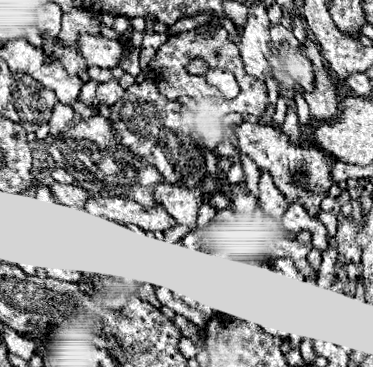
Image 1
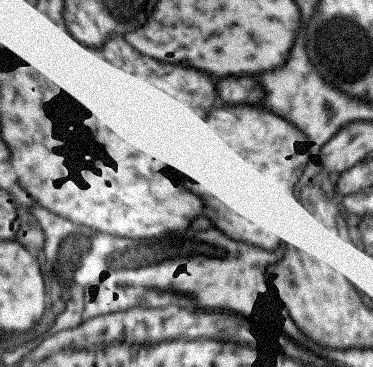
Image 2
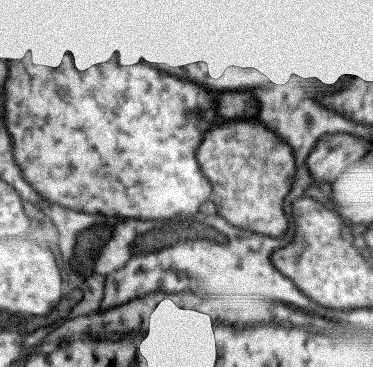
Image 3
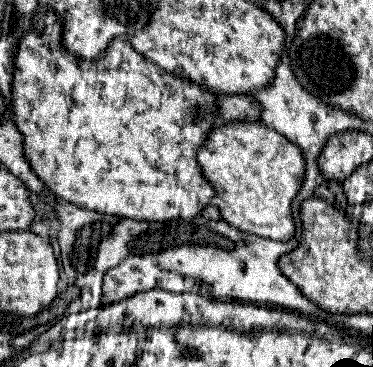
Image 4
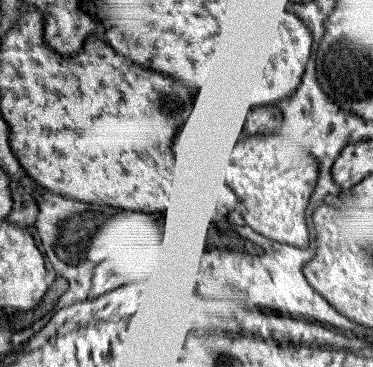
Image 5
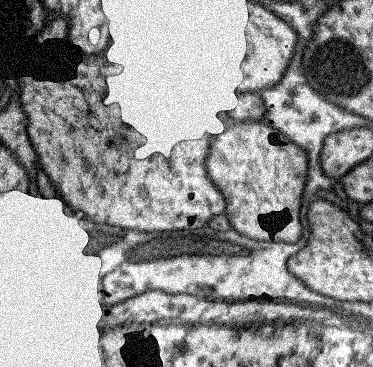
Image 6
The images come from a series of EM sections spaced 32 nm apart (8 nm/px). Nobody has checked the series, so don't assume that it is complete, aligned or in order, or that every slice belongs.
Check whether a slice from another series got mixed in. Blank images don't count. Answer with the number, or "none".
1

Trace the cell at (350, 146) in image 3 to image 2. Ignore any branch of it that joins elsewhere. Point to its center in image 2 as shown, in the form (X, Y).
(355, 143)

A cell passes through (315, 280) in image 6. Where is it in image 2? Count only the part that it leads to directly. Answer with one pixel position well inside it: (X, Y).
(320, 300)

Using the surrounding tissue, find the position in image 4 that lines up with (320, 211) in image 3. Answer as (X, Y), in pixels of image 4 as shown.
(325, 211)

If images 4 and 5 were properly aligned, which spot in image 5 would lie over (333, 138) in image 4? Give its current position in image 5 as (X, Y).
(346, 148)

